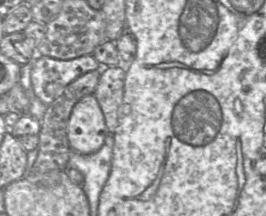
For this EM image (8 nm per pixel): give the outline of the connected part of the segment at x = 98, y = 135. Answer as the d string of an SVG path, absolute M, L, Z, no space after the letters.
M94 94L80 99L72 109L68 123L68 140L72 151L80 154L97 152L108 132L102 109Z

